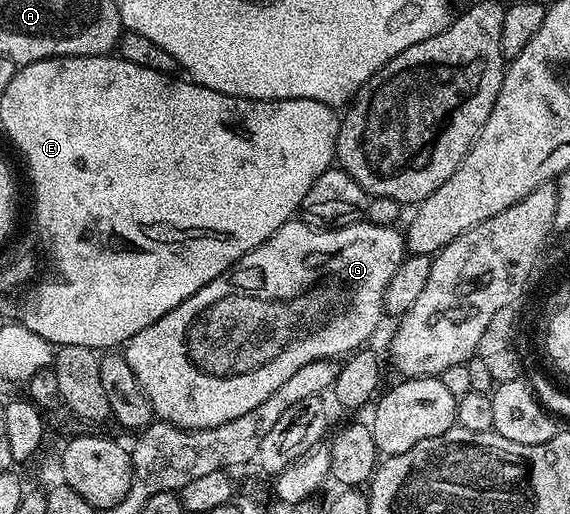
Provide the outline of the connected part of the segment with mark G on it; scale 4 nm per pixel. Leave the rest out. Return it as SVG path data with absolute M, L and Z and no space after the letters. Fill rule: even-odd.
M301 219L288 220L284 223L284 227L277 229L264 244L241 257L229 271L212 279L212 283L200 287L200 291L196 291L196 295L184 299L184 303L180 303L180 307L168 311L168 315L156 319L156 323L152 323L148 327L144 327L144 331L136 331L136 335L132 335L132 339L127 341L124 346L126 362L128 367L132 367L132 375L136 375L148 403L154 408L157 420L172 423L178 429L220 427L220 423L240 419L240 415L245 415L246 412L252 411L252 407L264 403L264 399L268 399L268 395L272 395L272 391L277 391L293 373L300 371L300 367L317 361L342 359L363 348L369 342L366 340L377 331L382 317L384 318L382 307L384 291L388 287L392 275L396 275L396 271L407 253L403 230L392 225L377 225L363 219L339 229L317 229L307 225Z

